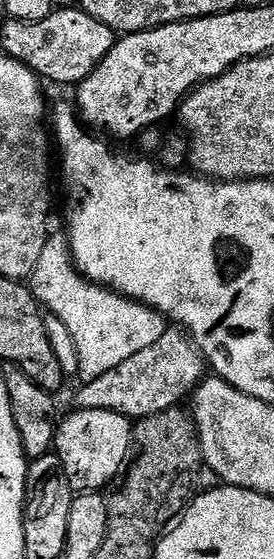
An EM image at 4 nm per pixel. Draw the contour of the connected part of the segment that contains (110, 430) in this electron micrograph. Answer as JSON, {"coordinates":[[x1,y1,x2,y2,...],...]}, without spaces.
{"coordinates":[[75,408,61,418,54,436,52,452,60,459,66,478,75,494,96,493,123,472,132,453,131,418,112,411]]}

